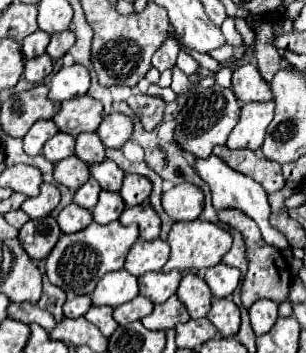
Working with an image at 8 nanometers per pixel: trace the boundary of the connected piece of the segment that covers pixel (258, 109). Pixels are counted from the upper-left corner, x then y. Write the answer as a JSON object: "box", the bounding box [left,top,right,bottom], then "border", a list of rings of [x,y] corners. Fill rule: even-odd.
{"box":[228,101,274,149],"border":[[[256,101],[256,103],[246,103],[242,105],[240,111],[240,121],[232,129],[228,137],[228,147],[230,149],[260,149],[266,127],[270,125],[274,117],[274,101]]]}

